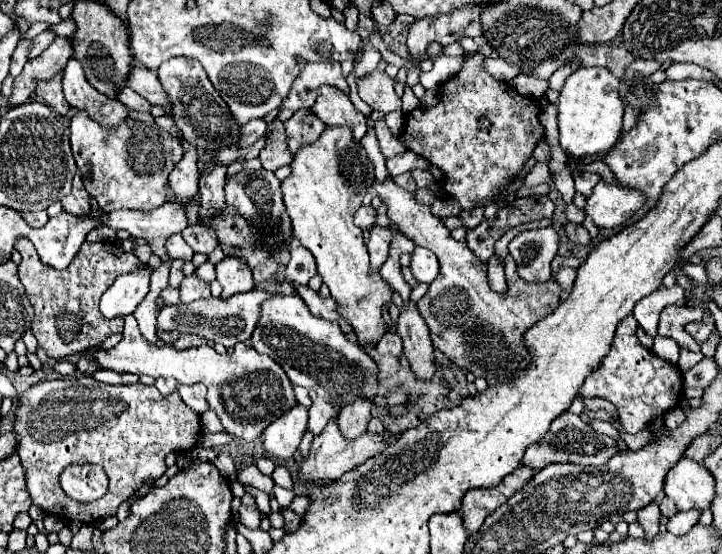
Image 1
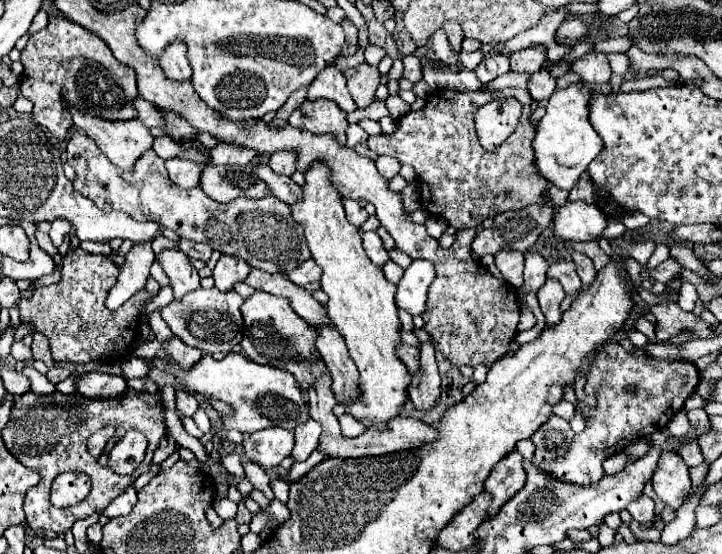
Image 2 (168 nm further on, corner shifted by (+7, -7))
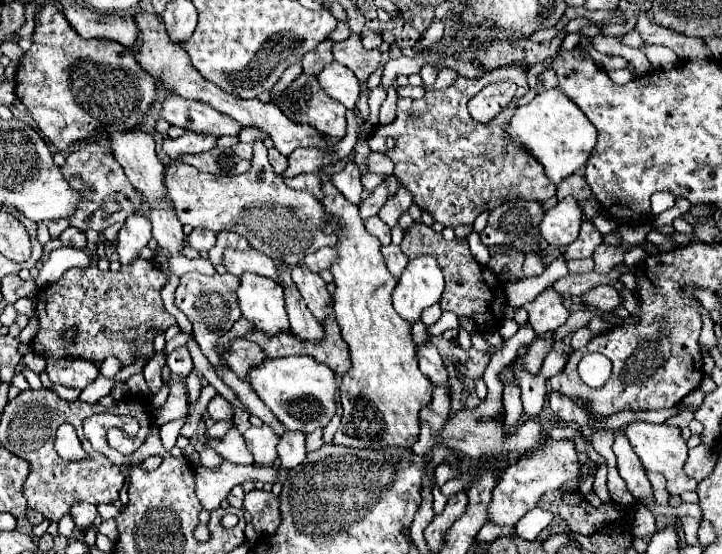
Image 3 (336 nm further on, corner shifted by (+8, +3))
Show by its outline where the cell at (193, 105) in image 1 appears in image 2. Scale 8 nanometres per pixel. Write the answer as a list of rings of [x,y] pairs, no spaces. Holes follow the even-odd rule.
[[[175,40],[167,44],[167,48],[163,50],[163,56],[159,56],[159,62],[165,76],[169,76],[171,80],[191,78],[191,66],[187,60],[187,44],[183,44],[183,40]]]

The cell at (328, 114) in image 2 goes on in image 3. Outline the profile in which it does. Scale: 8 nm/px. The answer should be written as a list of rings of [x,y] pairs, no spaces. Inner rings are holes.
[[[300,74],[286,88],[286,94],[278,106],[290,120],[310,124],[326,136],[344,138],[346,134],[346,108],[326,96],[314,76]]]

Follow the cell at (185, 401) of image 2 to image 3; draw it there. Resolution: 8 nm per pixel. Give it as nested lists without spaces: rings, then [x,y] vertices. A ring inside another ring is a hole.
[[[170,382],[170,394],[162,410],[156,414],[156,424],[166,424],[170,420],[188,414],[188,390],[182,382]]]

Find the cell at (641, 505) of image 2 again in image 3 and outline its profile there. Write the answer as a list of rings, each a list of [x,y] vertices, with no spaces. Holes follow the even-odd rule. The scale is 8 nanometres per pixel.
[[[618,430],[616,432],[616,440],[614,440],[614,454],[618,458],[618,472],[624,478],[630,494],[636,500],[652,500],[654,498],[654,490],[650,480],[646,478],[646,470],[640,462],[640,458],[634,454],[630,442],[626,436],[622,436]]]

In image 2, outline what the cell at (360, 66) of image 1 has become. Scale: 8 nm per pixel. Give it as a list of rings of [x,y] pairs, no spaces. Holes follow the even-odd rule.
[[[369,44],[367,48],[365,48],[365,60],[371,64],[371,66],[377,66],[383,58],[385,58],[385,50],[381,48],[381,46],[373,46],[373,44]]]

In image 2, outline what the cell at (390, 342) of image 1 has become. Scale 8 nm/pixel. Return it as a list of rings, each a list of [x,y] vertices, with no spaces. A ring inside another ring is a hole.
[[[401,344],[397,348],[397,354],[407,364],[407,368],[409,368],[411,374],[415,374],[419,370],[419,348],[413,348],[409,344]]]

